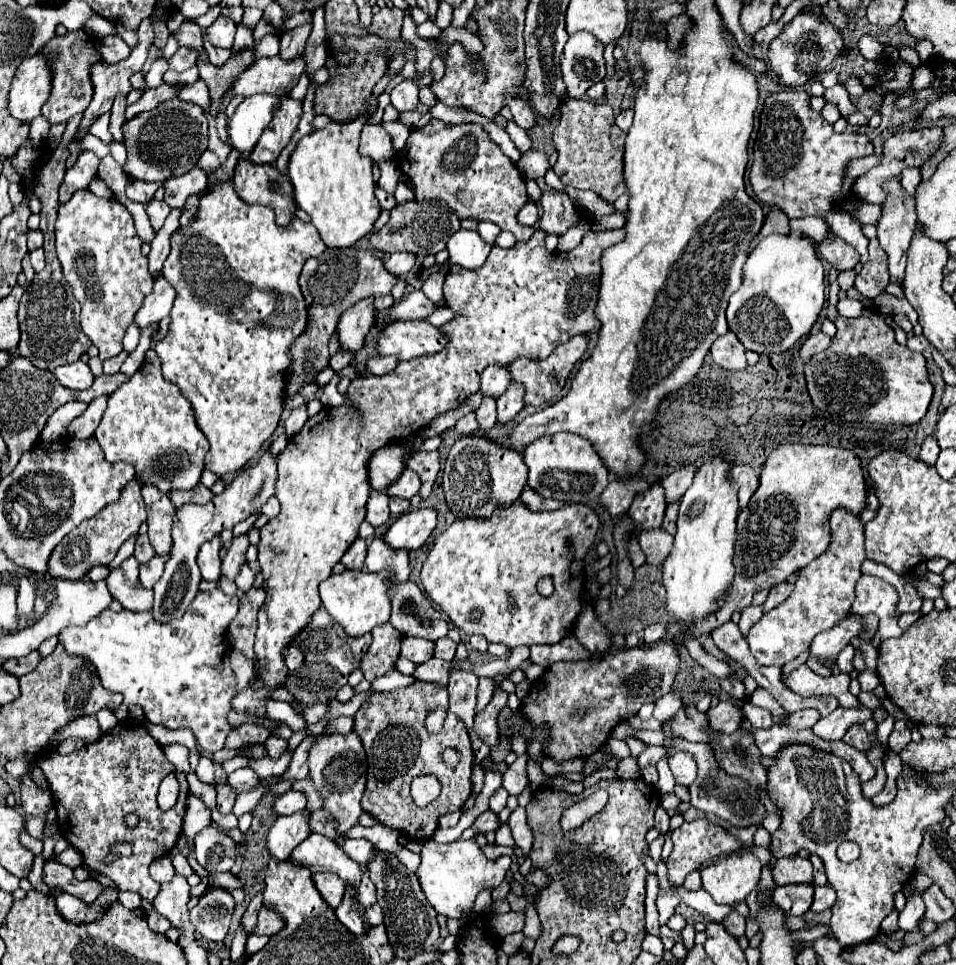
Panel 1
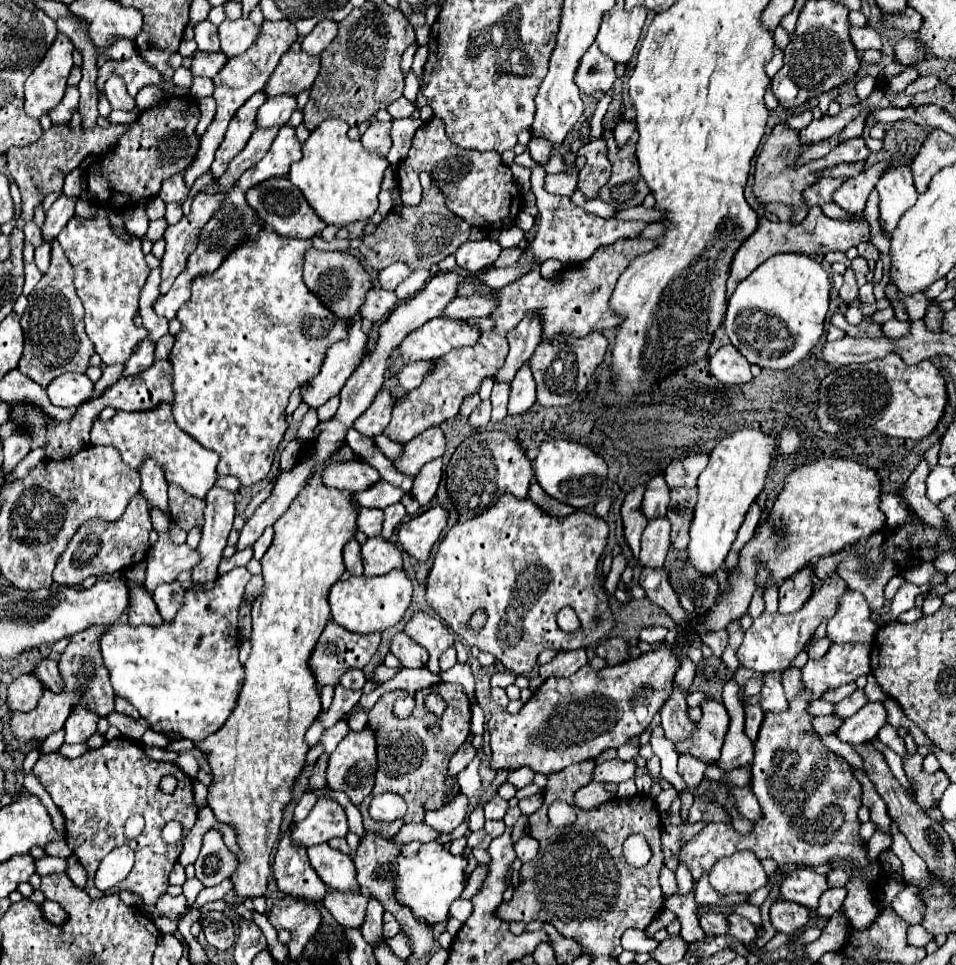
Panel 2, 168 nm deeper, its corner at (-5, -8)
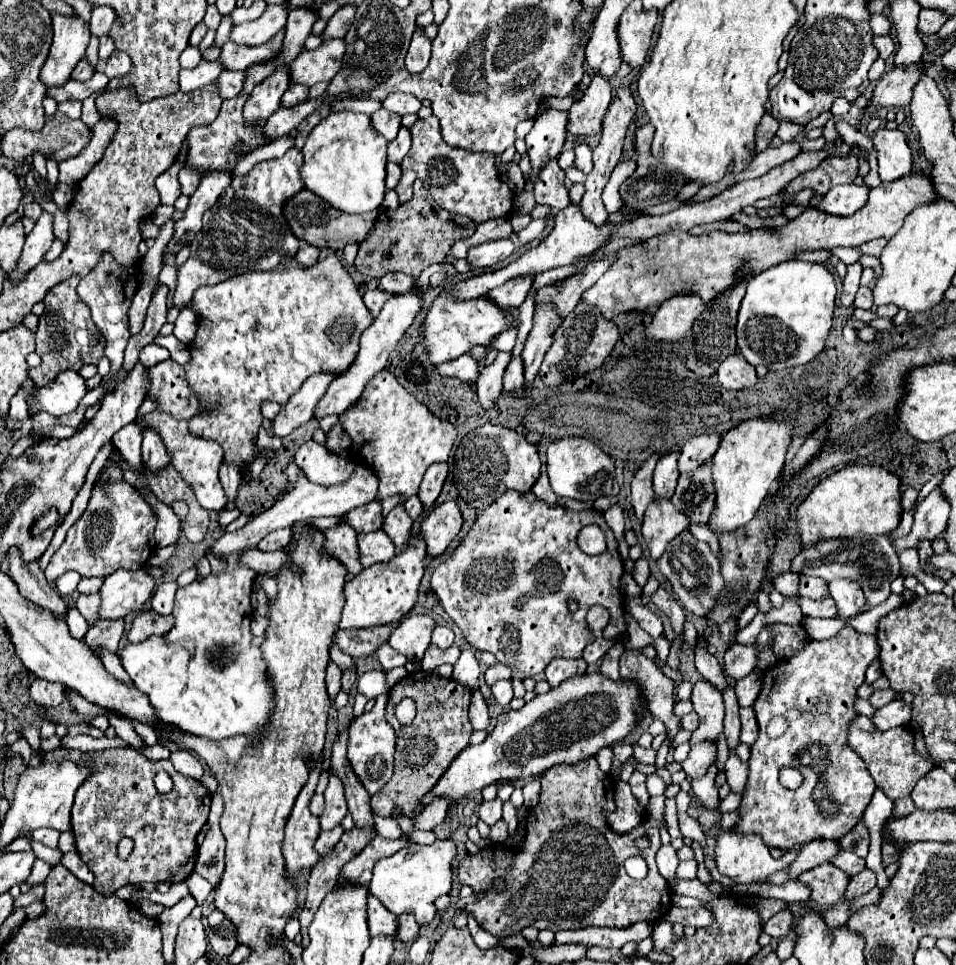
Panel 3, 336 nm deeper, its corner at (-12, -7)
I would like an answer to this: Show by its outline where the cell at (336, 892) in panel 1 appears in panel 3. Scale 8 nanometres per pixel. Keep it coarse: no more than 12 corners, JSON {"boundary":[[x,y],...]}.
{"boundary":[[368,893],[368,927],[372,937],[394,937],[396,917]]}

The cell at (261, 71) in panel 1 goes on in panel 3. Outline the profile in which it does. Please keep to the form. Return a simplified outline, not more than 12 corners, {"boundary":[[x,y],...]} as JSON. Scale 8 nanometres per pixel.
{"boundary":[[342,39],[304,49],[288,67],[292,83],[328,83],[344,57]]}

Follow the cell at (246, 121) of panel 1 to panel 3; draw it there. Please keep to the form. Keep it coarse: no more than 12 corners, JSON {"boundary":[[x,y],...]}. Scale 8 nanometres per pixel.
{"boundary":[[292,83],[282,95],[282,107],[306,101],[308,87]]}

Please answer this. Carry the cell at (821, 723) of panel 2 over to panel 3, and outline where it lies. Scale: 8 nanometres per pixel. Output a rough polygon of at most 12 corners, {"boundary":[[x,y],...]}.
{"boundary":[[856,715],[848,745],[896,801],[932,765],[910,727],[878,733]]}

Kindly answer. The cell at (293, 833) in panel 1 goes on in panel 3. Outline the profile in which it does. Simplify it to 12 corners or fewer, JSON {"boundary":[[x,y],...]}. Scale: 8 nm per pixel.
{"boundary":[[330,777],[320,815],[322,831],[338,827],[348,813],[344,785]]}

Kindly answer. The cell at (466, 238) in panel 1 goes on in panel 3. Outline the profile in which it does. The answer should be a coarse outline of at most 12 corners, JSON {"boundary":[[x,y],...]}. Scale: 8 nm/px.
{"boundary":[[510,239],[470,247],[472,269],[500,265],[514,251]]}

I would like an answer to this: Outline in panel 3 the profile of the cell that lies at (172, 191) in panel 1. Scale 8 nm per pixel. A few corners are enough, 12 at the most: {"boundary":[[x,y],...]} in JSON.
{"boundary":[[184,142],[180,155],[162,177],[156,187],[162,203],[174,205],[182,195],[178,183],[178,171],[186,163],[187,143]]}

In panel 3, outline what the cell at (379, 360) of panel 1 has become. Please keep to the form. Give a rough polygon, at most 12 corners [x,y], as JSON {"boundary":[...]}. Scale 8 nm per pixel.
{"boundary":[[470,353],[440,363],[434,369],[442,377],[464,383],[478,379],[478,363]]}

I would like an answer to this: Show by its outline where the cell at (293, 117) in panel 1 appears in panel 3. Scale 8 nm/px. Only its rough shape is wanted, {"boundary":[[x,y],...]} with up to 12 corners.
{"boundary":[[302,151],[232,179],[178,269],[176,309],[202,285],[274,269],[298,239],[282,205]]}

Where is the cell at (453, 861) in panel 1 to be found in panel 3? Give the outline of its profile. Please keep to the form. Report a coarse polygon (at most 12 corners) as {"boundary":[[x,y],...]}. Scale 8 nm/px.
{"boundary":[[410,843],[368,889],[394,915],[434,921],[452,891],[456,843]]}

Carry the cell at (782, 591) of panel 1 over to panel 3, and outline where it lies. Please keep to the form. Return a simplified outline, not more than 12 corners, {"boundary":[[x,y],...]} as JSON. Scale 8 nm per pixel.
{"boundary":[[800,575],[798,595],[822,599],[828,585],[820,577]]}

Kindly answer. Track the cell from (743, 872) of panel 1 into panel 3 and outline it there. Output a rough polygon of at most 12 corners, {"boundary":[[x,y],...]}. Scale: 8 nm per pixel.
{"boundary":[[724,831],[716,867],[734,883],[782,871],[801,849],[774,859],[758,835]]}

